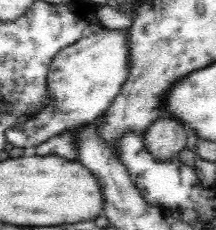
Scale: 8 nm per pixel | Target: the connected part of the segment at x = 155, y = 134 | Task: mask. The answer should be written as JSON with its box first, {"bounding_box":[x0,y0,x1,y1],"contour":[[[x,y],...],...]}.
{"bounding_box":[144,117,188,163],"contour":[[[160,117],[144,131],[144,149],[157,161],[172,163],[187,148],[188,135],[184,126],[173,119]]]}

